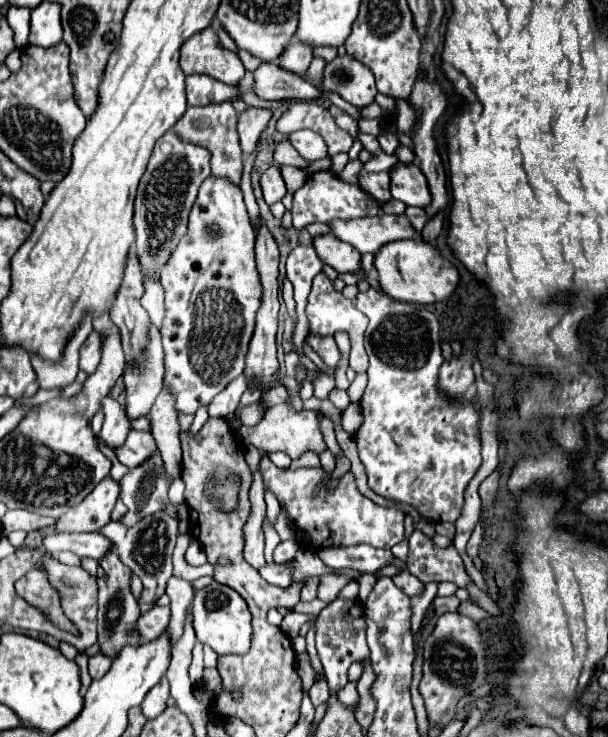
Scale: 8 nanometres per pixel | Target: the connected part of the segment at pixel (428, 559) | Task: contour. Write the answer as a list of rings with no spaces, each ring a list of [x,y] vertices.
[[[414,530],[408,540],[406,570],[420,578],[420,582],[444,582],[450,580],[464,588],[470,576],[464,570],[462,558],[454,546],[440,548],[421,531]]]

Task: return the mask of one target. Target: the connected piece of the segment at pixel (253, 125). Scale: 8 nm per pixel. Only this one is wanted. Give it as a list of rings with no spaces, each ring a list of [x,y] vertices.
[[[246,108],[246,112],[240,114],[238,136],[240,136],[240,146],[242,146],[244,154],[254,152],[258,138],[264,132],[270,118],[272,118],[272,112],[264,110],[264,108]]]

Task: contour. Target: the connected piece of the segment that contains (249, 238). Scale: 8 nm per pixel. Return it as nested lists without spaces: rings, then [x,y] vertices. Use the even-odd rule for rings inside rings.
[[[206,178],[192,206],[188,234],[168,258],[160,280],[166,292],[166,316],[160,326],[164,348],[164,384],[176,398],[178,414],[196,414],[200,406],[208,406],[234,378],[244,370],[248,342],[256,326],[256,310],[260,308],[262,282],[254,262],[254,230],[238,186],[224,178]]]

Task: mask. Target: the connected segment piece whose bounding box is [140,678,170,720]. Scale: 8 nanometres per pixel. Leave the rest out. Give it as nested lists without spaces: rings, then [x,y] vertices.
[[[162,678],[154,688],[152,688],[144,698],[144,702],[141,703],[142,714],[152,720],[164,712],[166,708],[166,700],[170,696],[170,684],[166,678]]]

